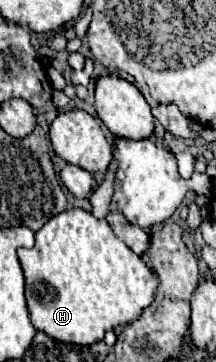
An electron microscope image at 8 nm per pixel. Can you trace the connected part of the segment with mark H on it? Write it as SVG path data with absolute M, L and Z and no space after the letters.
M66 209L52 217L36 231L32 249L18 249L18 259L26 277L26 305L32 325L48 337L72 345L94 345L104 339L106 331L132 323L152 303L158 283L140 255L128 249L104 219L100 221L84 209Z

